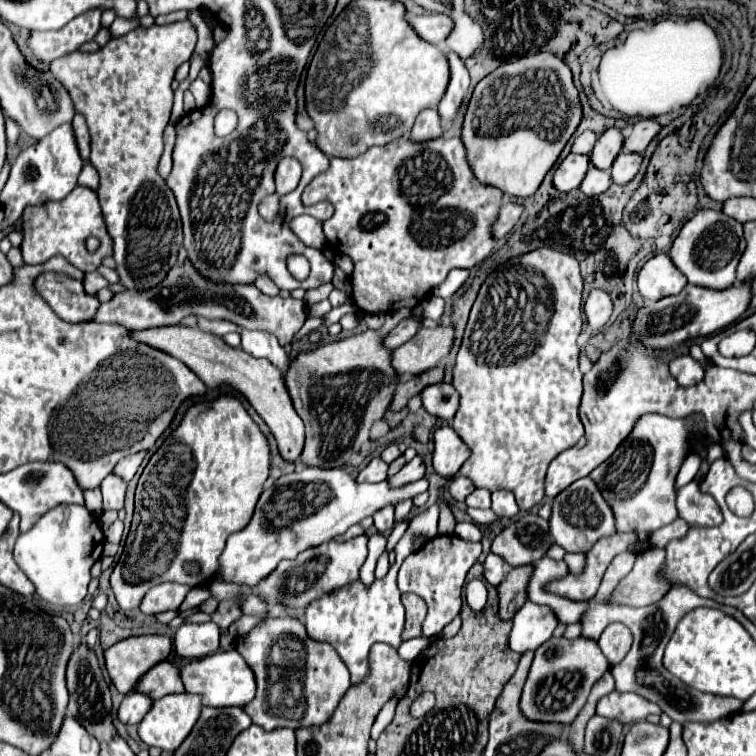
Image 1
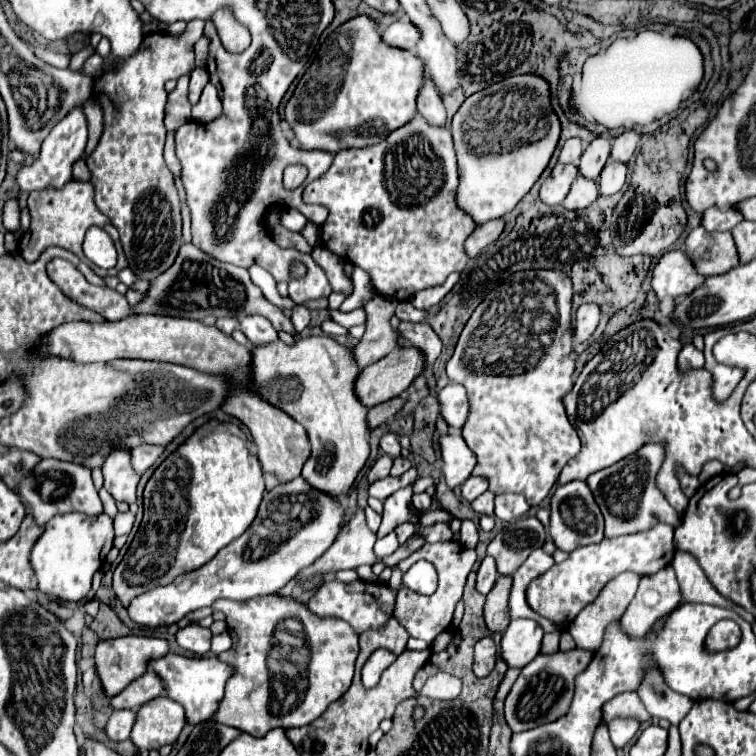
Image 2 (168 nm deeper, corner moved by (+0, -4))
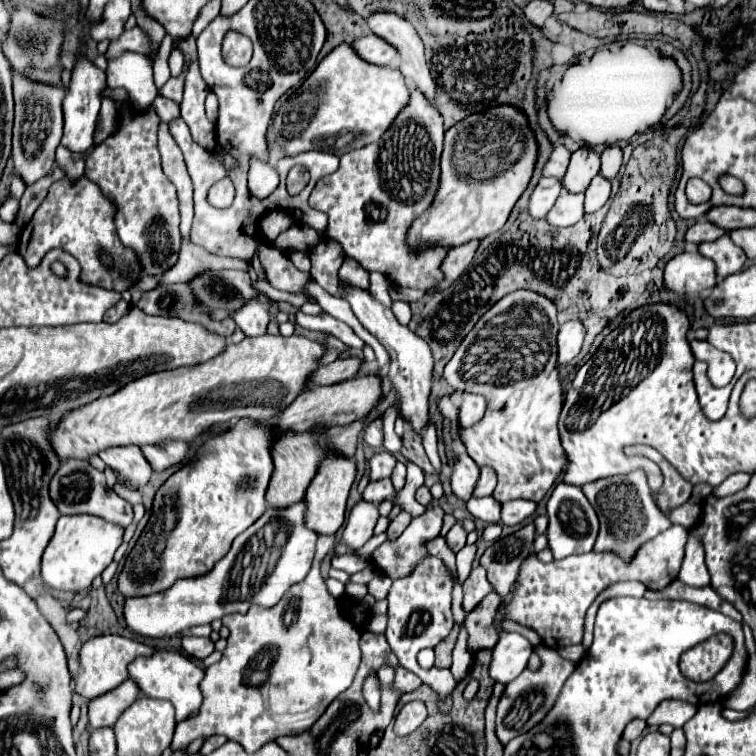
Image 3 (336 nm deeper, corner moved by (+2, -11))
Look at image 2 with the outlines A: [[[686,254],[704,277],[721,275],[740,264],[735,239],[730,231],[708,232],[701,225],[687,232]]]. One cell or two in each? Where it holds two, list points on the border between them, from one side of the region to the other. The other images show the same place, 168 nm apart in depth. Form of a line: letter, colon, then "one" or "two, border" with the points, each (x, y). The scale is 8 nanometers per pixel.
A: one

